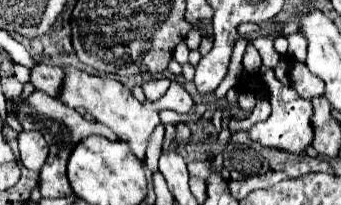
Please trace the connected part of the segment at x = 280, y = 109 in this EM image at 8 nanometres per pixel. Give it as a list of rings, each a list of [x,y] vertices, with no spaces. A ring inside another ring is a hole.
[[[261,67],[261,77],[269,87],[269,101],[271,101],[273,113],[269,119],[255,123],[249,129],[249,139],[263,145],[263,147],[269,147],[269,149],[279,149],[279,151],[287,151],[287,153],[303,153],[311,145],[311,139],[313,139],[313,127],[309,121],[311,113],[313,113],[311,103],[301,99],[297,95],[297,91],[293,91],[293,87],[277,81],[273,77],[273,69]]]

